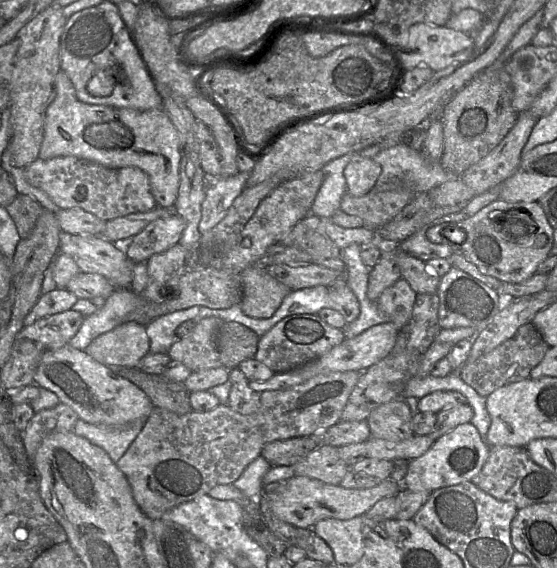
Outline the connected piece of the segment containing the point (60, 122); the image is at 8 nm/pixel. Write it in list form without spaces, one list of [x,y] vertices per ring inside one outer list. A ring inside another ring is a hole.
[[[63,70],[57,73],[55,83],[56,96],[46,109],[38,158],[74,156],[107,168],[138,167],[149,176],[156,206],[173,209],[179,187],[179,134],[163,110],[163,100],[162,108],[147,111],[93,105],[78,100]]]

